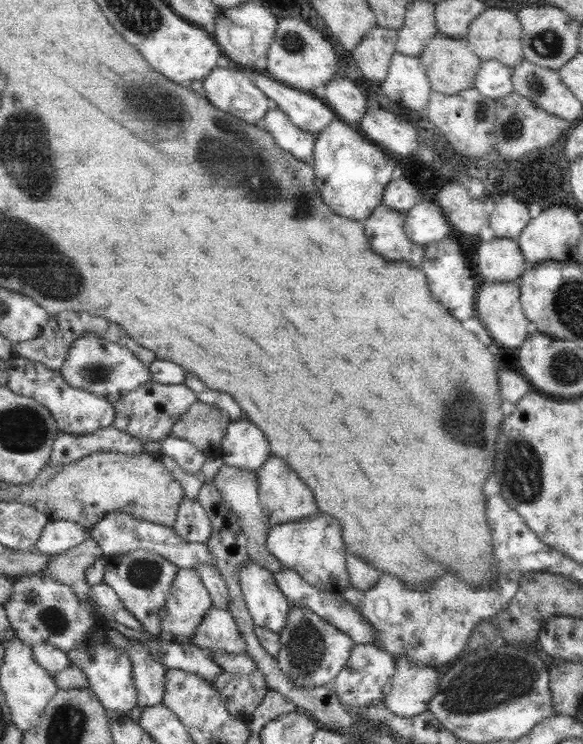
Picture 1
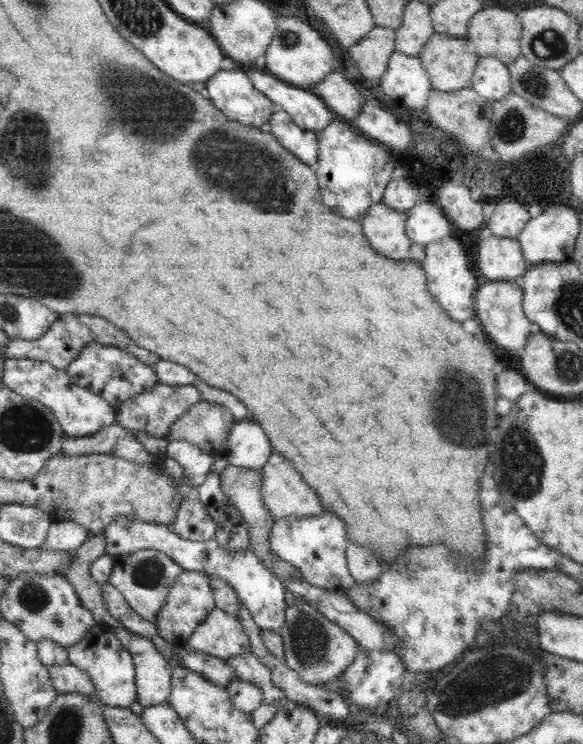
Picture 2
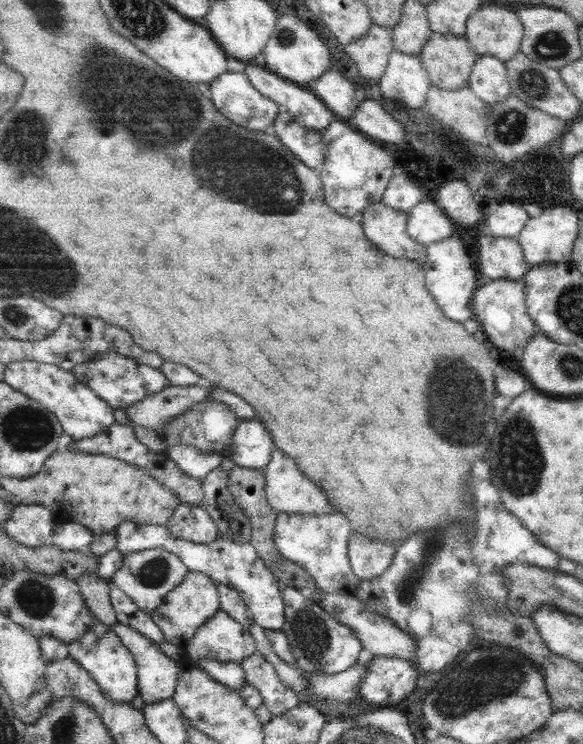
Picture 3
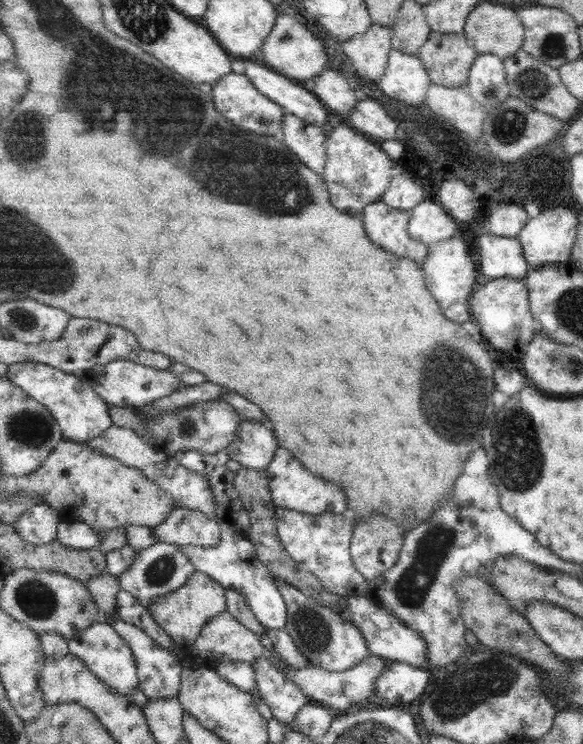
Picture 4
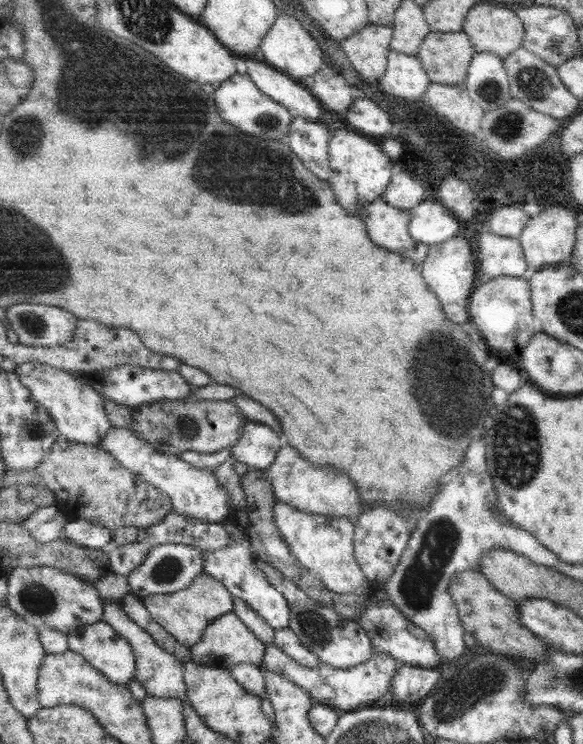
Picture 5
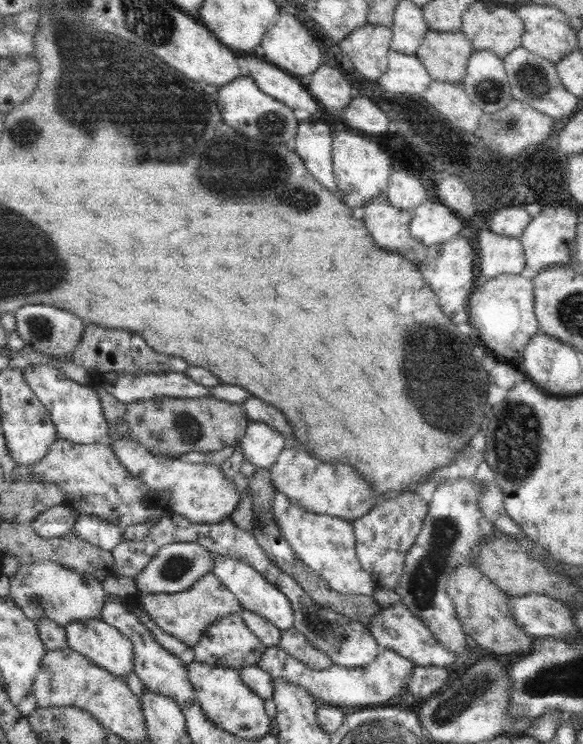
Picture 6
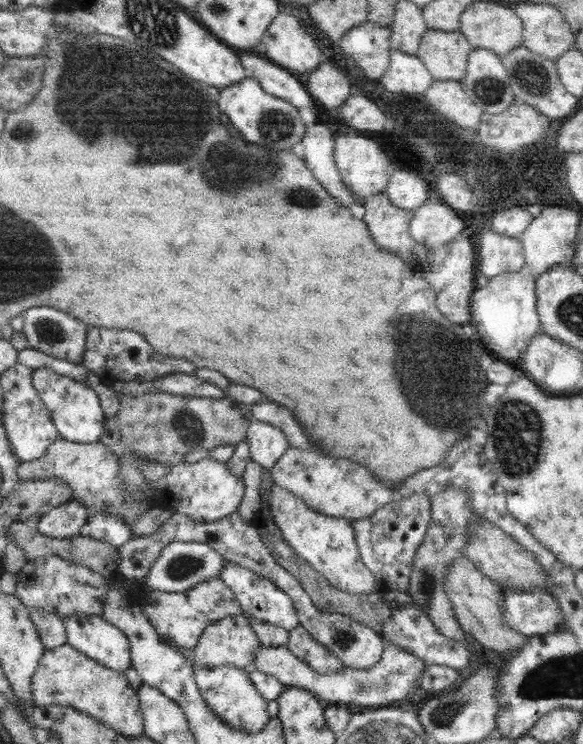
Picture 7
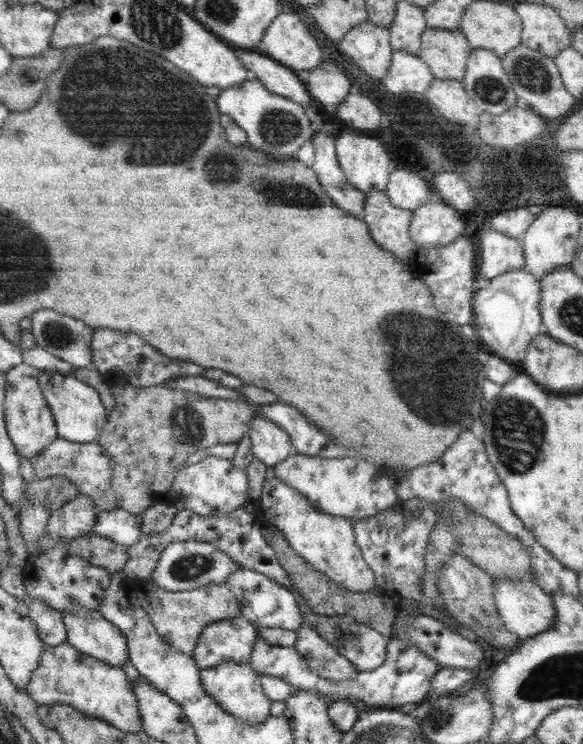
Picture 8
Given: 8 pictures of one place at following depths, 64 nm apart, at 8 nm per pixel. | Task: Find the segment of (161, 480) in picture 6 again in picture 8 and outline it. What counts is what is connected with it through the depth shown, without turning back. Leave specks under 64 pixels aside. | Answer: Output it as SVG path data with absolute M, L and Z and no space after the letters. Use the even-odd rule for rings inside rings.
M208 456L195 465L186 464L175 474L172 504L179 510L193 509L199 515L224 515L245 504L249 498L249 474L236 468L233 459Z

